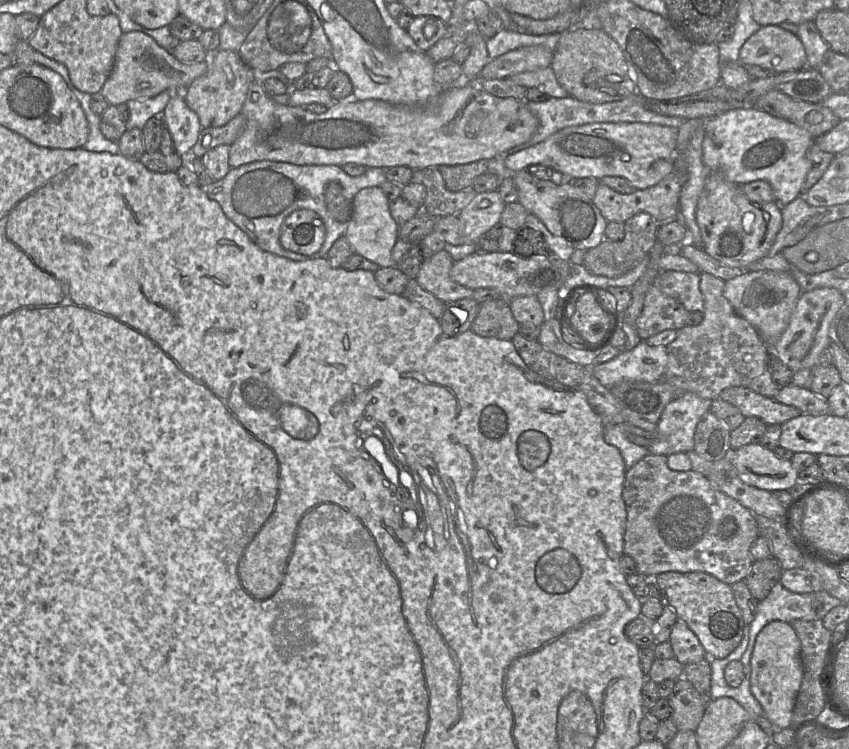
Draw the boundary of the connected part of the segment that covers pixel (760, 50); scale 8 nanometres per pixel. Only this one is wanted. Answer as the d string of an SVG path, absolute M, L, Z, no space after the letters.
M767 25L745 41L738 62L742 65L758 65L772 73L783 73L807 67L807 56L796 34L779 25Z

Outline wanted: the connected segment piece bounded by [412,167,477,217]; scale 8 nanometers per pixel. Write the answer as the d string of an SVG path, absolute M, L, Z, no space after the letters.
M436 167L414 170L412 182L425 186L426 197L421 211L434 217L458 214L477 195L472 186L458 192L448 190Z

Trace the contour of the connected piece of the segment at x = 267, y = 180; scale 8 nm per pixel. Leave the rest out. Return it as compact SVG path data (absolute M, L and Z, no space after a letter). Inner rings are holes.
M261 160L231 168L224 178L202 188L210 199L219 203L224 214L262 250L291 260L304 261L326 257L334 242L344 236L347 228L346 223L334 220L327 210L324 191L328 184L339 183L342 186L343 196L353 201L354 196L360 190L373 186L380 187L386 181L385 169L382 168L367 168L364 174L352 177L337 165L295 165ZM299 209L315 211L326 228L325 240L320 250L313 256L286 250L280 244L283 221Z

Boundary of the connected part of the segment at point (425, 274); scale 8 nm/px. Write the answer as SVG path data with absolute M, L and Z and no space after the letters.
M443 249L422 263L415 278L423 289L445 303L470 298L475 290L451 279L450 270L453 262L451 255Z

